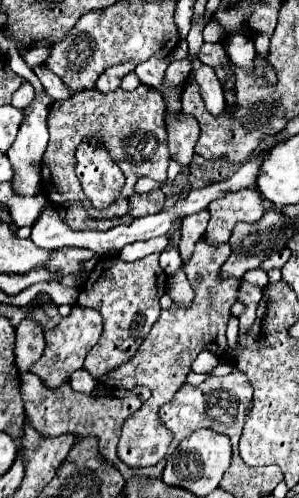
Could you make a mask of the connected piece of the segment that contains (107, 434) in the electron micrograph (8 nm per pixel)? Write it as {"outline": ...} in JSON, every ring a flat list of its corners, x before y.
{"outline":[[27,373,27,375,21,375,21,397,23,397,25,411,27,411,31,427,35,431,39,431,43,437,57,437,57,435,63,435,63,433,95,435,95,437,99,437,101,455,109,463,113,463,125,479,129,479,133,475,161,477,161,473,165,469,165,463,135,469,135,467,125,465,117,455,117,441,119,441,119,435,121,435,121,425,129,415,133,415,151,397,151,391,147,387,133,387,129,391,127,389,115,389,111,395,107,395,103,399,93,399,91,395,73,391,69,383,51,389,35,373]]}

